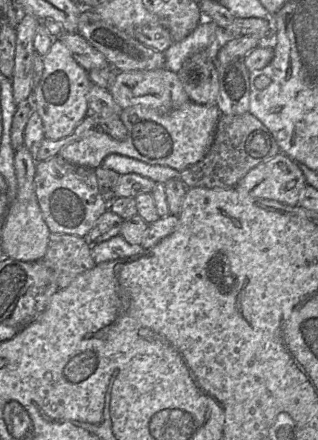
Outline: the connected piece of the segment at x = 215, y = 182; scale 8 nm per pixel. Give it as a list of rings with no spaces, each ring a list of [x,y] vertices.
[[[250,112],[240,115],[220,114],[213,143],[199,162],[180,172],[181,180],[188,187],[231,188],[250,169],[265,162],[280,152],[277,142],[269,130]]]

